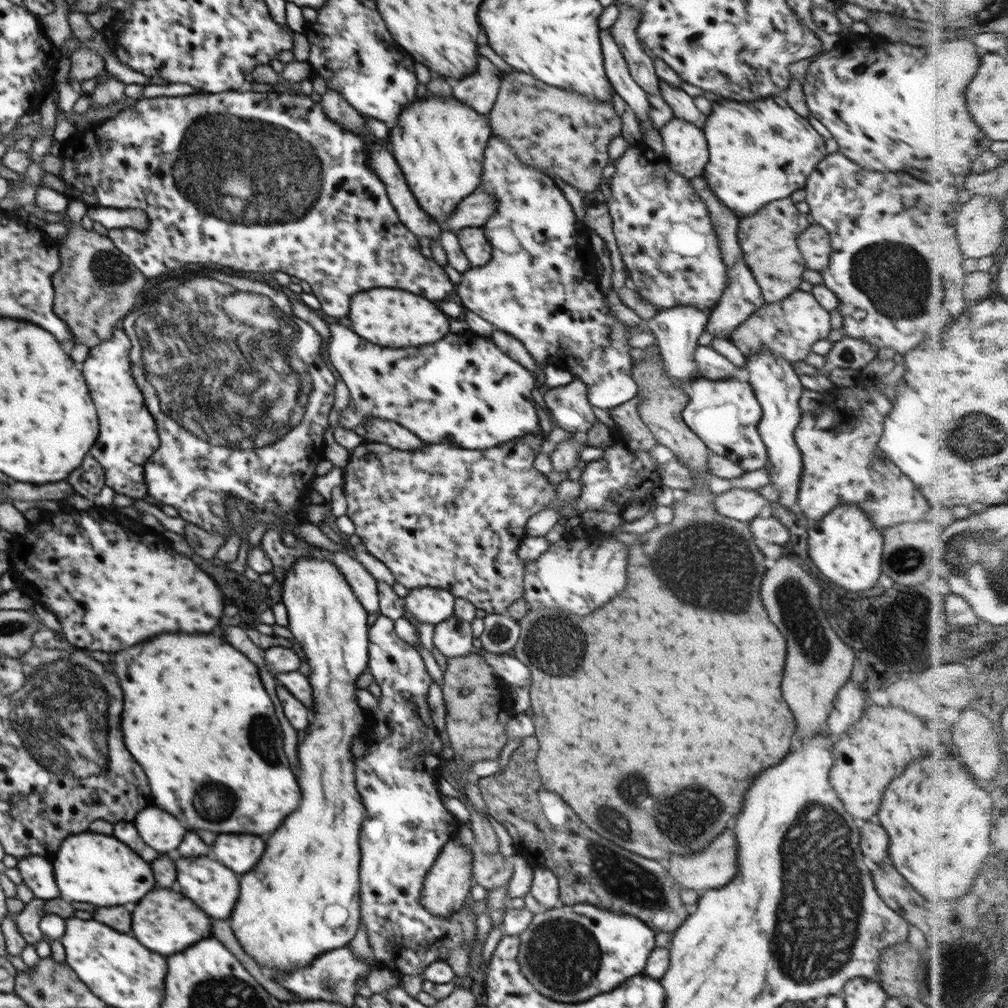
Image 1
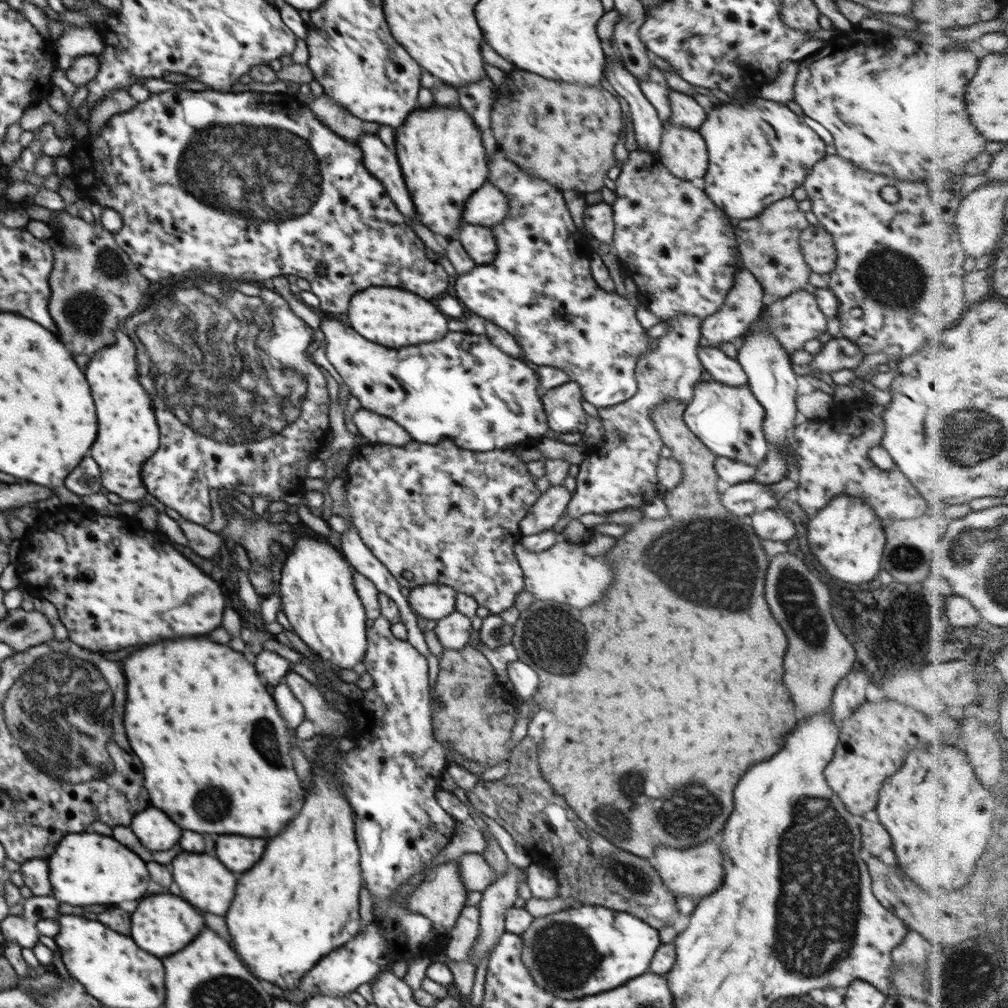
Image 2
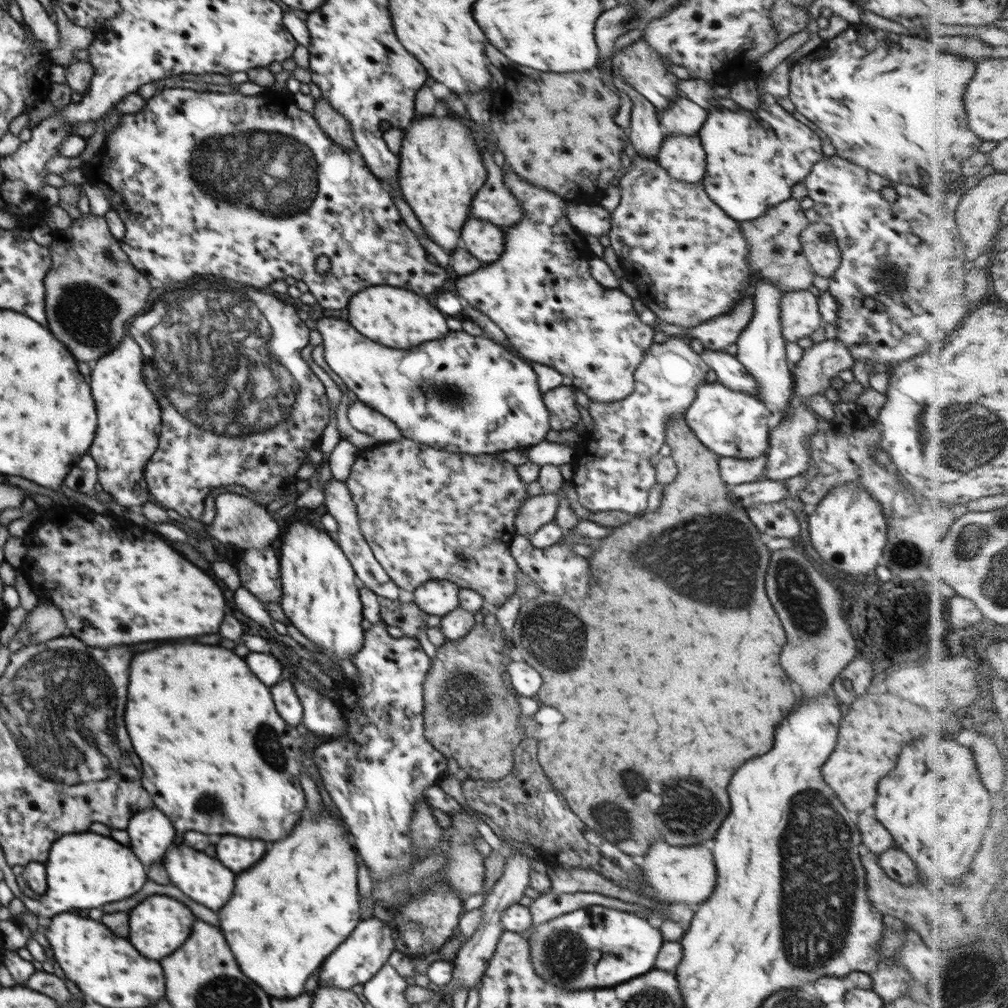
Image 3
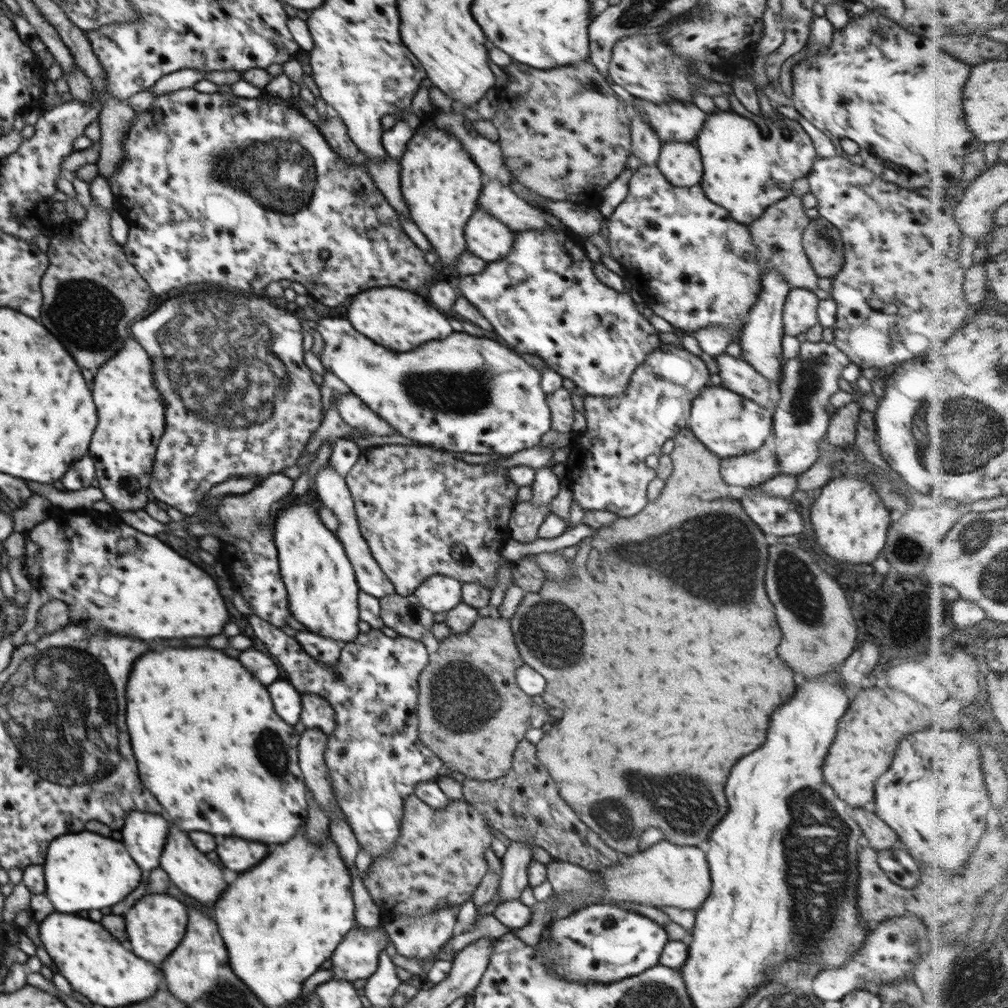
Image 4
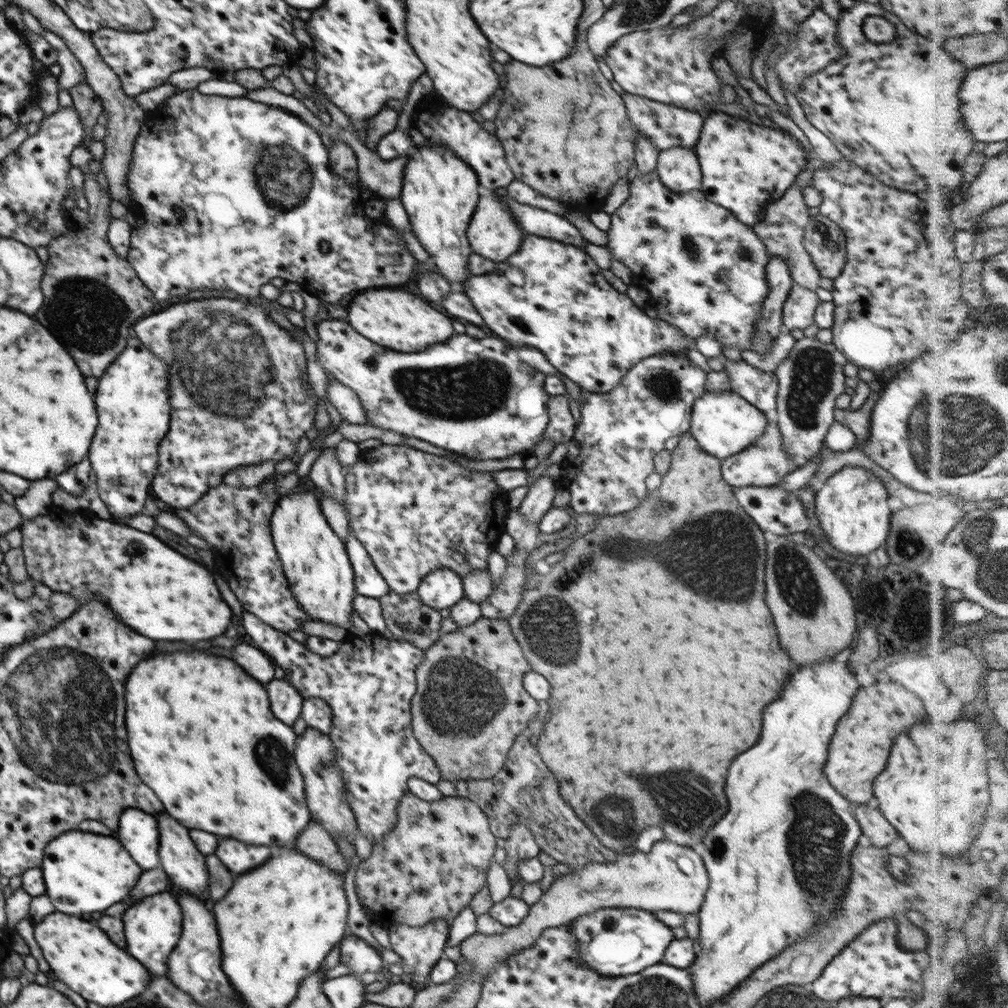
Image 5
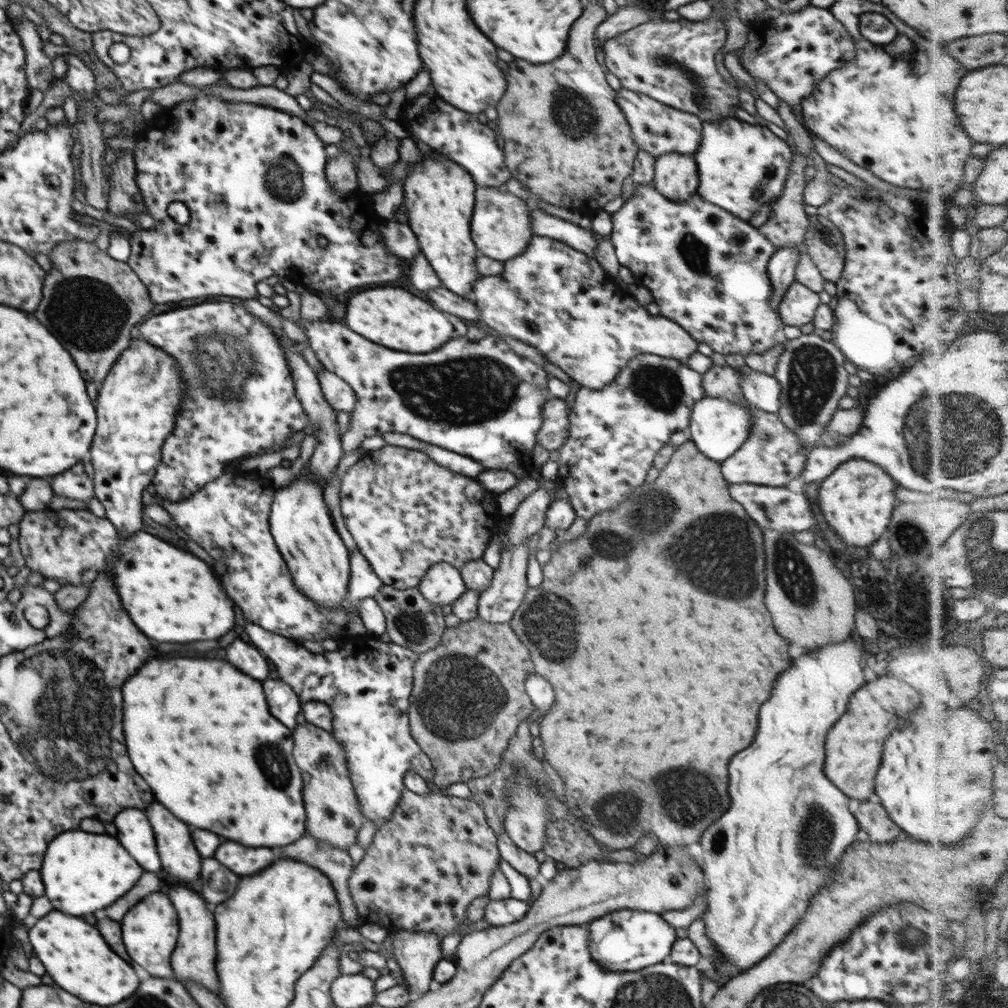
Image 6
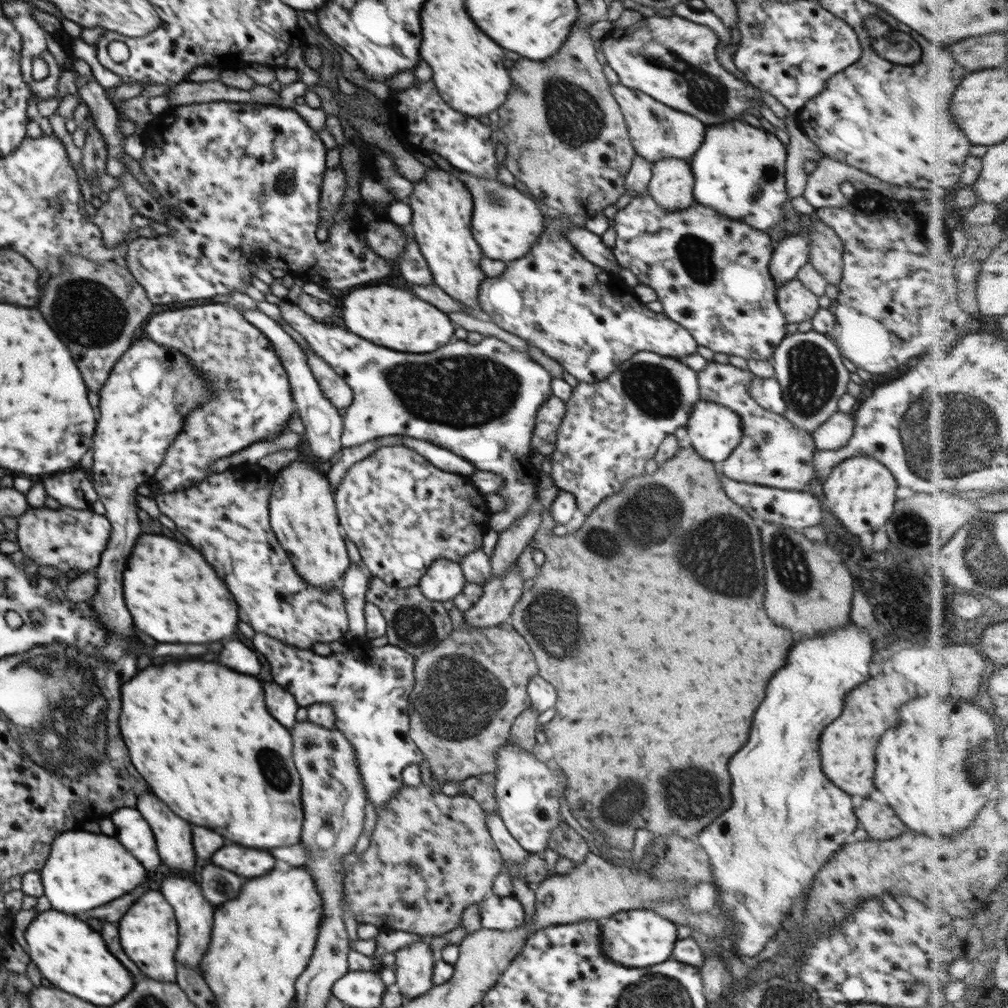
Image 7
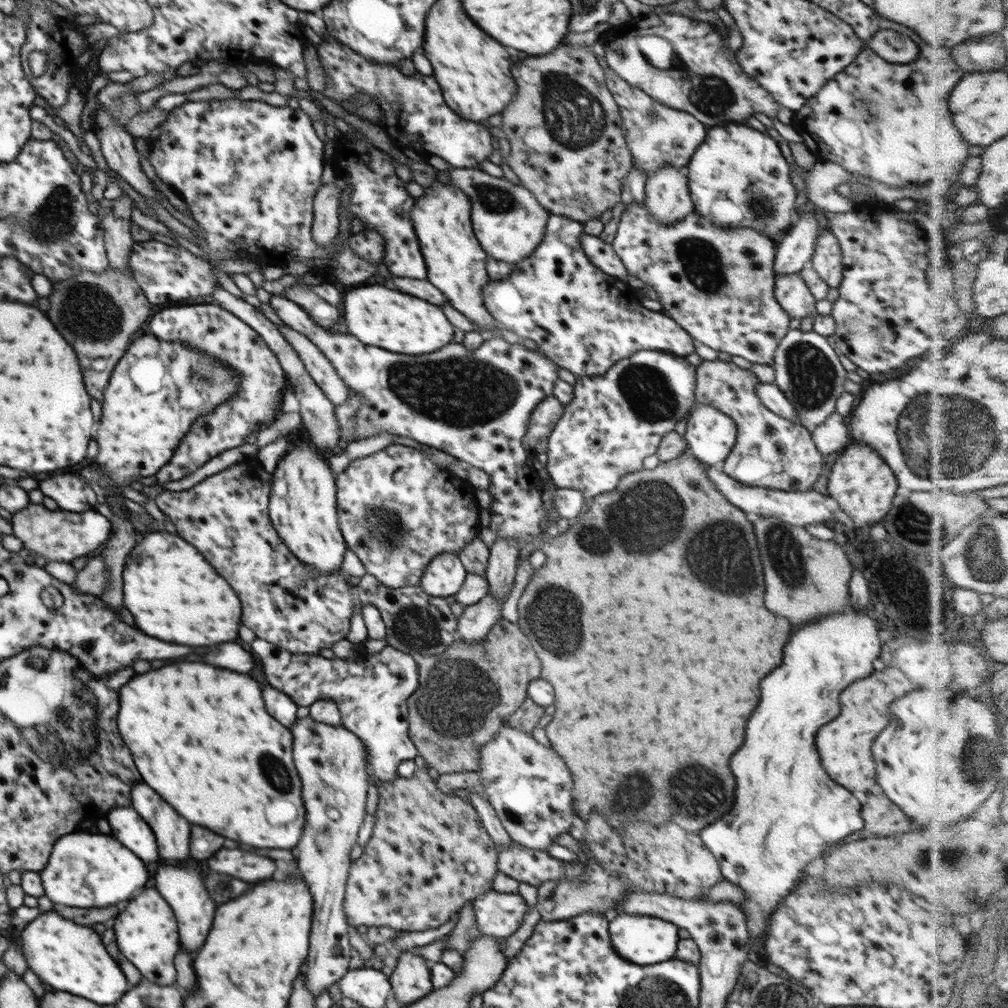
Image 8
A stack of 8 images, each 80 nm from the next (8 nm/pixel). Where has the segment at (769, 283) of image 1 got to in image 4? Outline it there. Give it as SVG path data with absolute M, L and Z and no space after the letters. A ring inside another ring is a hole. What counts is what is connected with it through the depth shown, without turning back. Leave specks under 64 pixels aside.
M792 193L764 211L758 220L747 224L753 243L758 249L758 264L764 273L777 270L791 288L806 288L813 291L817 288L819 276L813 269L804 247L802 246L803 230L811 219L804 213L801 198Z

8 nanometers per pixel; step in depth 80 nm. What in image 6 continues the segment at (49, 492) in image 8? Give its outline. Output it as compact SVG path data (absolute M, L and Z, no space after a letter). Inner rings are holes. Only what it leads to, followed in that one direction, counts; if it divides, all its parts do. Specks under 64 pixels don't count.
M76 463L74 468L50 478L52 490L62 498L74 498L89 504L91 498L95 496L93 480L88 477L84 465Z

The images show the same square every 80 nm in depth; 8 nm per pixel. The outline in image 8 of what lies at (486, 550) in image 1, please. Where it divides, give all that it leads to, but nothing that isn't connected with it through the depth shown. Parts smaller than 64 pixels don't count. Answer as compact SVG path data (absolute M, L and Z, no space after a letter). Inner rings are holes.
M392 443L376 453L373 453L364 458L350 461L348 467L336 476L337 486L337 515L339 518L339 527L346 541L347 548L355 552L361 560L367 574L374 576L382 585L387 588L403 588L406 586L420 585L421 578L428 567L430 561L438 554L448 552L450 554L460 554L460 551L467 545L469 540L478 537L479 526L479 512L481 507L475 496L475 488L470 485L469 481L457 477L452 472L446 469L441 469L432 459L422 454L410 446Z

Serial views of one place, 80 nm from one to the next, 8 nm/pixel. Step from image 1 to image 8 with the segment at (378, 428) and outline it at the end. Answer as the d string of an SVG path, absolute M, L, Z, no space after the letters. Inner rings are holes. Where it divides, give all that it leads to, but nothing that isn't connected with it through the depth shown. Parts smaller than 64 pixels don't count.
M286 324L278 328L298 353L308 374L332 401L332 404L335 406L344 404L348 400L350 388L337 375L336 369L332 367L332 363L322 354L322 351L309 338Z

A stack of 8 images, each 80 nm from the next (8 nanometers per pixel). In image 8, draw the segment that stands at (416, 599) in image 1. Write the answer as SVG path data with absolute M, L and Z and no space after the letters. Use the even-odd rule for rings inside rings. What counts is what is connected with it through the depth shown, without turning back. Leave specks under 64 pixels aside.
M443 552L430 561L419 586L430 596L446 599L462 589L468 574L458 555Z

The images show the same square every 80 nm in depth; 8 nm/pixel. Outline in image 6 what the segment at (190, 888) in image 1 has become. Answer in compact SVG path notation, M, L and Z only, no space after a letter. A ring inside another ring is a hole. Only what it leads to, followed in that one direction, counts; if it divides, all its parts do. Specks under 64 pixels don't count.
M158 802L150 804L144 812L155 832L162 872L166 870L172 876L178 876L180 882L196 882L202 858L194 848L190 828Z

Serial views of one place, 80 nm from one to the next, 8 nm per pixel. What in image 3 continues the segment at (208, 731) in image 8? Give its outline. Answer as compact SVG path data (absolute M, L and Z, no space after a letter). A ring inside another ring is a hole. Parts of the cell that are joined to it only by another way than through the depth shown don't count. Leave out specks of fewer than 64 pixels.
M186 642L186 644L164 644L154 650L136 654L130 662L130 684L128 684L128 704L126 704L126 728L132 738L134 750L142 760L144 776L142 786L149 792L156 808L160 808L174 824L176 832L182 836L180 830L198 830L202 834L236 834L242 838L262 838L262 840L280 840L290 834L290 830L296 826L296 822L305 816L306 796L300 782L300 761L303 760L317 744L334 741L332 736L318 735L314 744L308 741L290 726L275 708L270 694L269 686L264 686L248 668L244 658L236 656L234 652L222 648L222 646L210 646L210 644L198 644L198 642Z

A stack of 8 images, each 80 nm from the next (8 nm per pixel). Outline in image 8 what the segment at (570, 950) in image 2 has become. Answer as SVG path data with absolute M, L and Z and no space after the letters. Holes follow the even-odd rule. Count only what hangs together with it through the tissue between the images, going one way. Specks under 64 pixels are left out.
M622 913L609 921L609 937L614 950L622 958L640 966L672 959L680 940L678 929L678 925L668 920L648 915Z

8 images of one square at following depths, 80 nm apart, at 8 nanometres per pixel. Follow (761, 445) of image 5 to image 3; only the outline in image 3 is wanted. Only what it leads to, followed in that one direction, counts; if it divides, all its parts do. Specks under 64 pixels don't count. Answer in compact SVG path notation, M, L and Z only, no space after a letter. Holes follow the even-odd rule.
M767 453L758 458L719 457L719 471L725 484L734 486L764 479L766 463Z

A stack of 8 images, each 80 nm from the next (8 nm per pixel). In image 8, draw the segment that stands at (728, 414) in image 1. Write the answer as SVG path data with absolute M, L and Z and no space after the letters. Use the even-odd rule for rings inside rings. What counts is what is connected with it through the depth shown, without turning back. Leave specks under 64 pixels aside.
M698 404L687 420L684 439L695 458L707 466L725 460L737 439L734 419L713 406Z

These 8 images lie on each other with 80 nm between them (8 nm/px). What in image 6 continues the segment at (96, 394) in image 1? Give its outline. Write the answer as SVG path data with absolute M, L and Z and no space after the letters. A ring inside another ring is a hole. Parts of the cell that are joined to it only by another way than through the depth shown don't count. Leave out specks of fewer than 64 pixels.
M132 339L132 344L110 368L106 380L98 390L96 414L98 428L92 448L92 466L94 467L93 488L95 497L103 504L106 518L117 528L118 534L125 539L131 534L144 530L142 522L142 492L152 482L157 466L161 461L160 450L168 434L174 430L174 416L180 412L182 384L178 364L171 354L162 352L153 344L142 339Z

